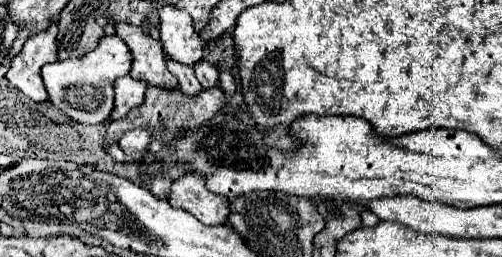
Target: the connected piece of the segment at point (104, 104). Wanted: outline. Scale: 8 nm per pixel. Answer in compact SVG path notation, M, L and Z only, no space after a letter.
M118 35L102 37L98 47L84 57L78 59L66 59L66 61L54 61L46 63L42 67L42 79L44 87L48 91L50 101L62 109L68 117L72 117L78 123L102 123L110 117L114 107L114 91L112 83L116 77L128 75L132 63L132 55L122 39Z

